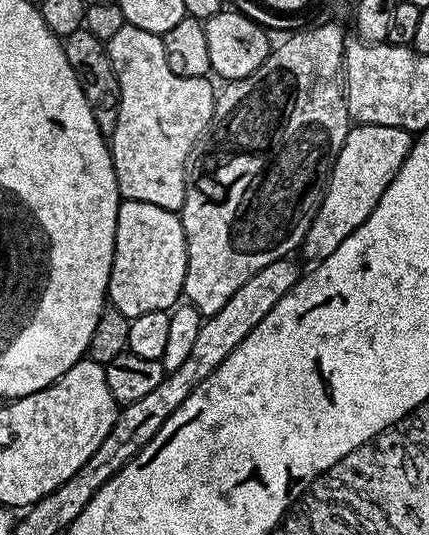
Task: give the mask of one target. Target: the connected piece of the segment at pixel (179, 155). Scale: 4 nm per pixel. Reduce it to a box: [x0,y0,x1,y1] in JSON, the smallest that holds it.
[106,26,217,212]

